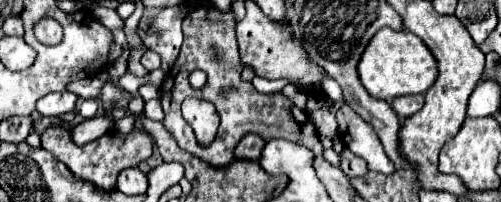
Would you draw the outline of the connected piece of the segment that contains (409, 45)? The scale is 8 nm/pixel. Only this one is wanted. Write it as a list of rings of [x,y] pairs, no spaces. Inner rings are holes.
[[[381,28],[367,44],[361,60],[359,60],[359,78],[371,96],[381,100],[393,100],[393,110],[401,120],[413,116],[425,102],[421,94],[425,94],[433,82],[437,80],[437,60],[431,56],[431,50],[423,44],[421,38],[409,34],[407,30],[391,30]],[[417,94],[417,96],[405,96]],[[401,96],[401,98],[397,98]]]

